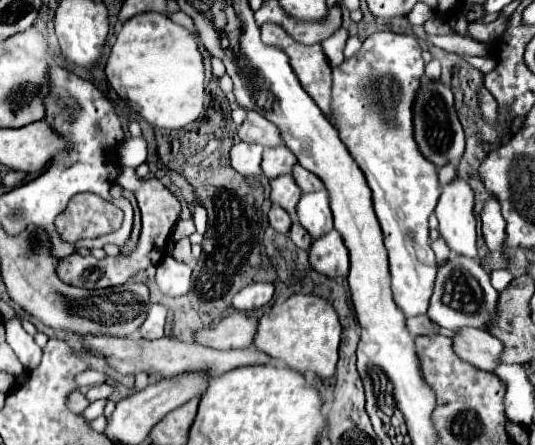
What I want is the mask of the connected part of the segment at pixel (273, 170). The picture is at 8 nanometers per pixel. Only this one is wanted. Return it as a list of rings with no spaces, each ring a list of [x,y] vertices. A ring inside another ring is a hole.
[[[285,146],[265,148],[261,168],[267,178],[277,178],[281,174],[291,174],[291,168],[295,162],[297,162],[295,156],[289,150],[285,150]]]

